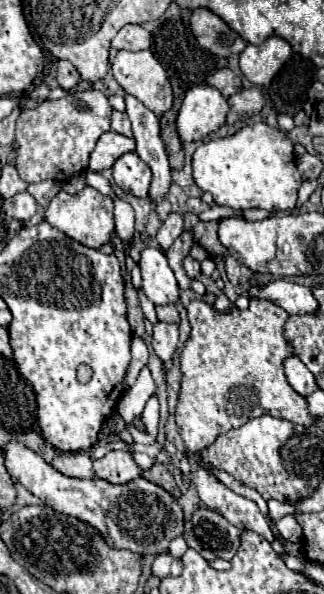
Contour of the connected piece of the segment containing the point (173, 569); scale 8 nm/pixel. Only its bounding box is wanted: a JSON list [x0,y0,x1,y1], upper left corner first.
[152,554,182,578]

